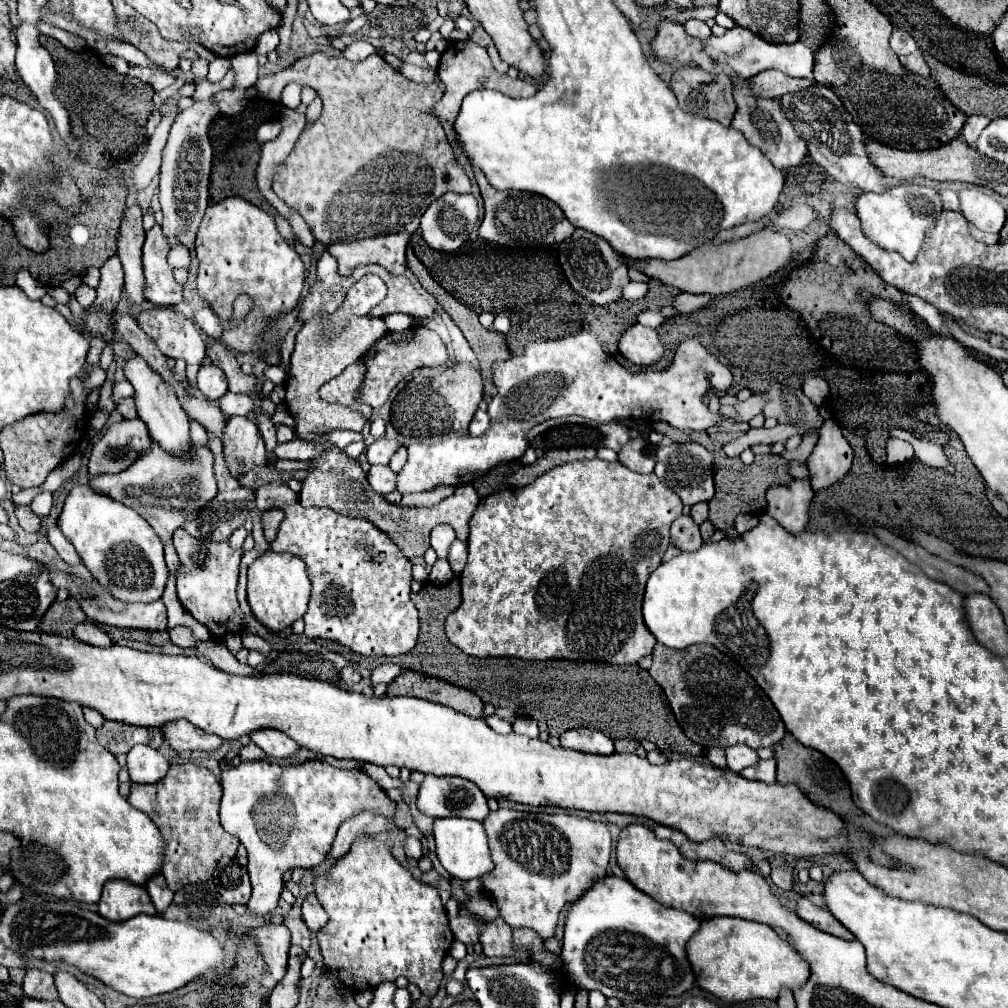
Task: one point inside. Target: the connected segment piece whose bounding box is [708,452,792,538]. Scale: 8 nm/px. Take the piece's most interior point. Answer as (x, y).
(739, 487)

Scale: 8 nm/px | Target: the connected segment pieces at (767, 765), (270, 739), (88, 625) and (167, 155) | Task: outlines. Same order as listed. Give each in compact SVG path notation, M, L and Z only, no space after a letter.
M758 760L758 764L748 766L740 772L748 780L760 780L760 782L776 782L776 760Z
M260 728L256 732L250 732L250 740L256 746L260 746L266 752L266 756L272 758L288 758L298 750L298 744L292 738L274 728Z
M84 622L84 624L78 624L76 630L74 630L74 636L82 642L88 642L92 646L100 646L100 648L106 648L106 646L112 646L112 638L100 630L94 622Z
M212 100L194 102L192 108L178 112L168 144L162 154L162 170L160 170L160 206L164 212L162 232L168 238L170 248L182 244L190 252L194 250L194 240L198 226L208 208L208 182L210 182L210 162L212 162L212 146L208 140L208 126L218 114L218 106Z

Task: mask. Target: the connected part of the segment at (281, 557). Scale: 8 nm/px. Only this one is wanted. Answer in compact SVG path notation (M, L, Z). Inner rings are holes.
M266 552L264 556L256 558L248 568L248 604L256 620L272 632L292 626L292 622L306 614L310 590L312 586L306 564L298 556Z

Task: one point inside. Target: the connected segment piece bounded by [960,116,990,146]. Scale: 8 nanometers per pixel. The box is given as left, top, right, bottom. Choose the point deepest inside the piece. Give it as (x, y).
(974, 125)

